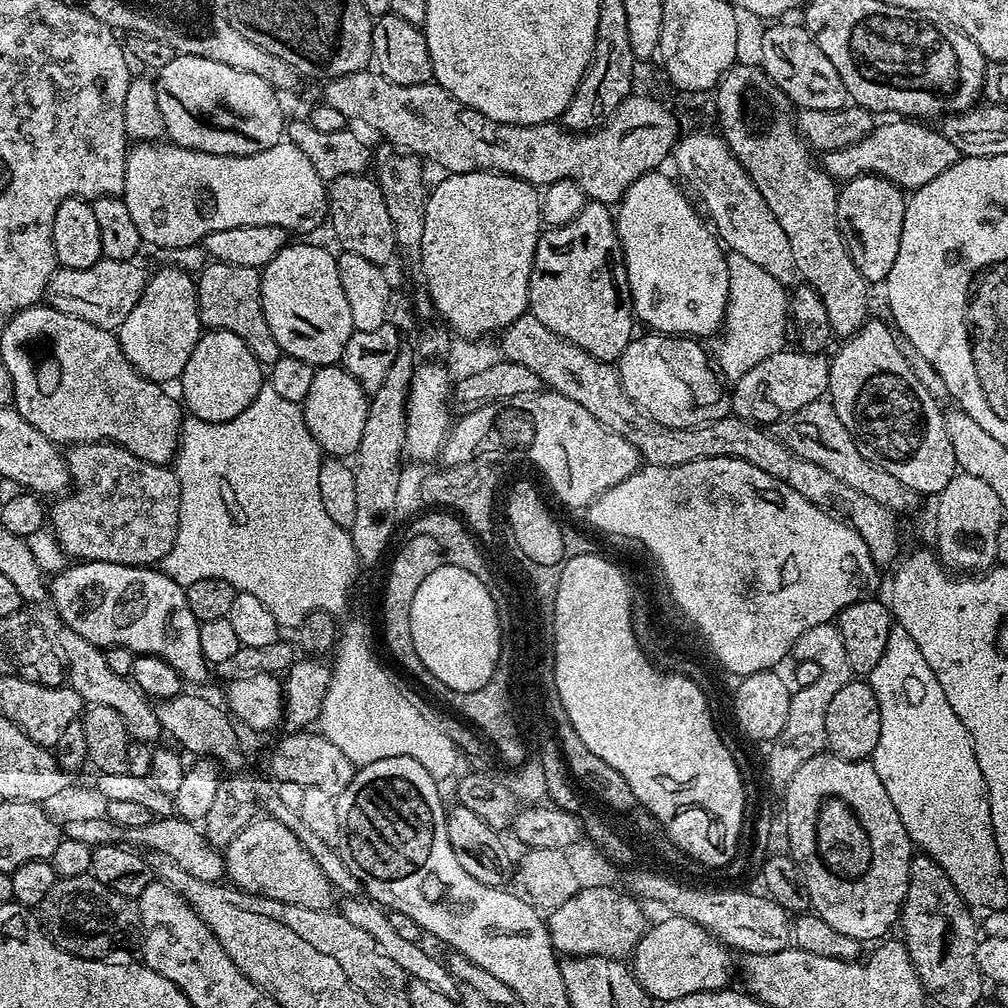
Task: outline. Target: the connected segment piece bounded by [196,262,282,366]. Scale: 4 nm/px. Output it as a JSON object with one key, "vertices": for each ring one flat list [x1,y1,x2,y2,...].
{"vertices":[[219,262,208,264,206,270,198,273,196,280,198,314,205,329,238,334,238,338,242,338,242,342,250,346,261,365,271,366,278,362,282,353,278,342,274,342,274,334,270,334,270,326,266,326,266,314,262,310,260,297,260,274,261,269,250,266,230,266]]}

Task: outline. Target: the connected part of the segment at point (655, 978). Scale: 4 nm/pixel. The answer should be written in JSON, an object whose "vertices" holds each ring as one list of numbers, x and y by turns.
{"vertices":[[671,914,665,915,665,920,660,920,656,925,645,927,644,936,636,944,636,948,632,951,630,957,630,967,634,978,639,984,646,990,646,994,651,996,653,1001,663,1002,666,1000,673,1000,674,998,686,998,686,994,698,994,699,992,719,992,721,988,729,987,734,980,734,956,730,951,728,945,723,944,717,936,712,936,711,933,707,932,702,926,698,926,698,922,690,922,690,918,682,918,681,916,673,916]]}

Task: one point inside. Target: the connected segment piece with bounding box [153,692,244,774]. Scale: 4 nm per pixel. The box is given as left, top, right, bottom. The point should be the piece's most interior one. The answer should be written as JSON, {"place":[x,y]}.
{"place":[198,725]}

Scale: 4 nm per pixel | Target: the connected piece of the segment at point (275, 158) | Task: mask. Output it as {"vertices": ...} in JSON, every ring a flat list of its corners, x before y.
{"vertices":[[140,142,135,145,128,153,128,161,126,162,126,182,124,183,124,191,122,199,126,202,126,206,130,210,130,214,134,217,134,222,138,225,138,234,141,241,145,245,153,244,156,250,162,248,173,248,174,246,190,246,191,244,199,244,204,237,214,234,218,230,226,230,234,226,282,226,288,233,296,234,296,232,312,232,320,223,325,223,328,216,328,193,326,191,326,182,318,174,318,170,314,170,314,166,310,166,310,158,306,158,306,154,302,154,302,150,298,150,298,146,281,142,270,146,270,150,262,150,258,154,250,154,249,156,223,156,222,154,206,154,205,152,196,152,193,148,183,148,171,142]]}

